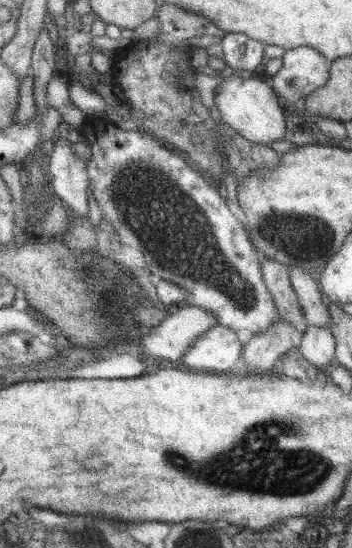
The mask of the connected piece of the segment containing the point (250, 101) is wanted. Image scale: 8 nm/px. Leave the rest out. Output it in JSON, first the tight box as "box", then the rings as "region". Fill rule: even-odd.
{"box":[215,74,284,145],"region":[[[233,74],[222,81],[215,91],[216,104],[220,111],[221,120],[229,125],[236,133],[240,133],[245,140],[262,145],[270,145],[284,138],[284,114],[274,96],[264,82],[258,82],[258,77],[243,79]]]}

